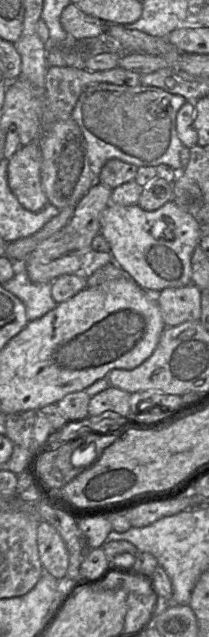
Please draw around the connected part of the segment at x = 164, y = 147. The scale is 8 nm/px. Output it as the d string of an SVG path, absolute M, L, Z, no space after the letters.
M100 83L88 86L80 95L72 119L80 127L86 143L90 170L96 179L111 159L139 167L168 165L183 171L180 151L183 143L177 136L176 117L187 100L153 86L118 86Z

